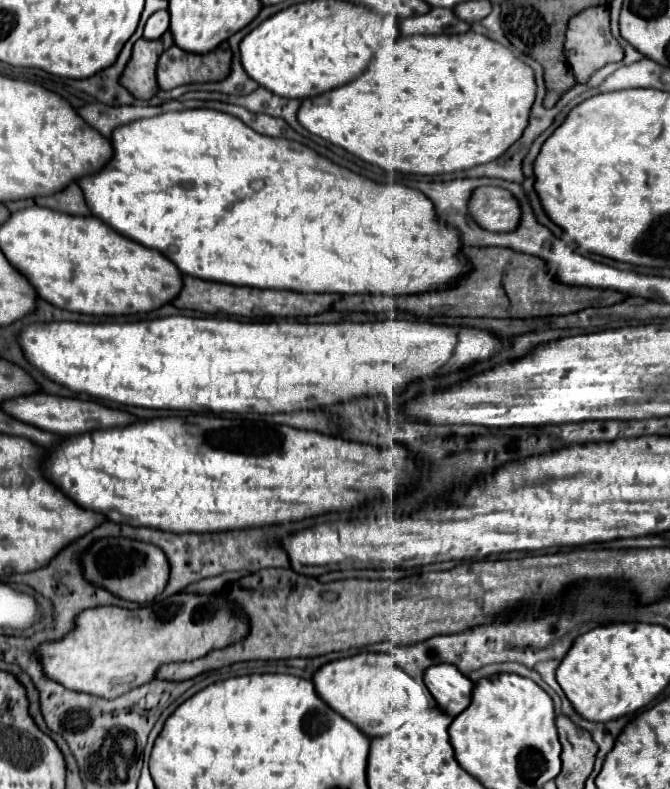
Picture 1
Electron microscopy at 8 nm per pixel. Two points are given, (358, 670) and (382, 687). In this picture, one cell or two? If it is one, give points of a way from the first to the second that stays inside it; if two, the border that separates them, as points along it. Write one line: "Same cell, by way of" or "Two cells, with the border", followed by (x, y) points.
Same cell, by way of (366, 689)

